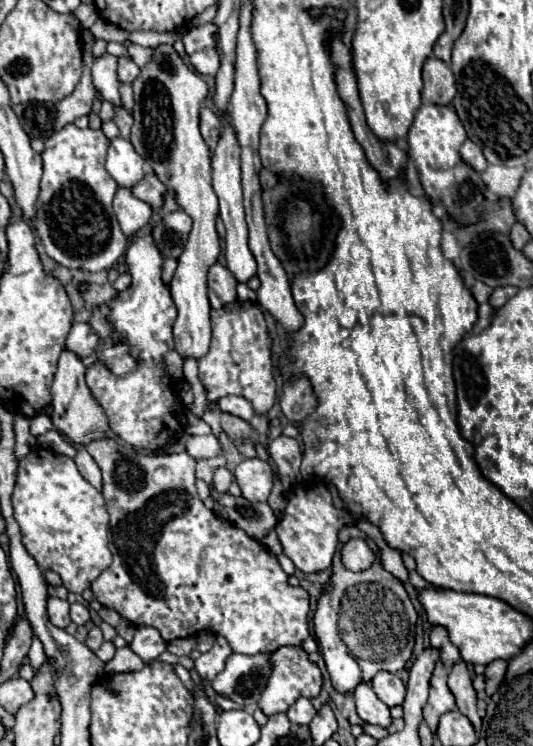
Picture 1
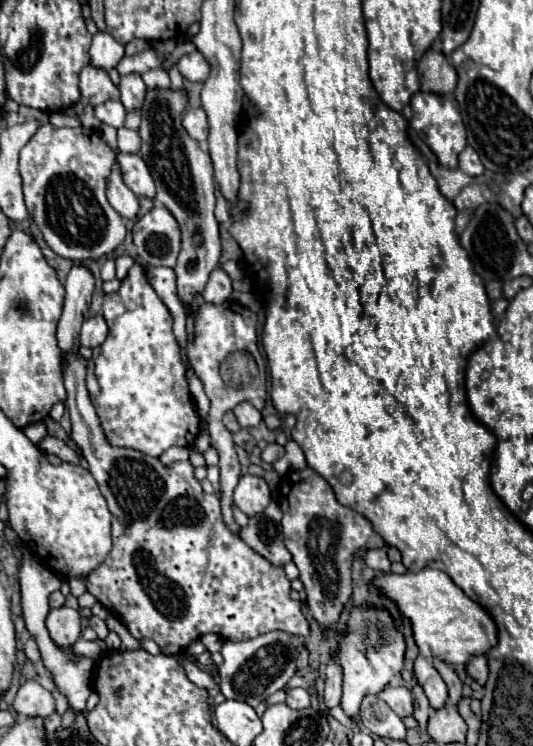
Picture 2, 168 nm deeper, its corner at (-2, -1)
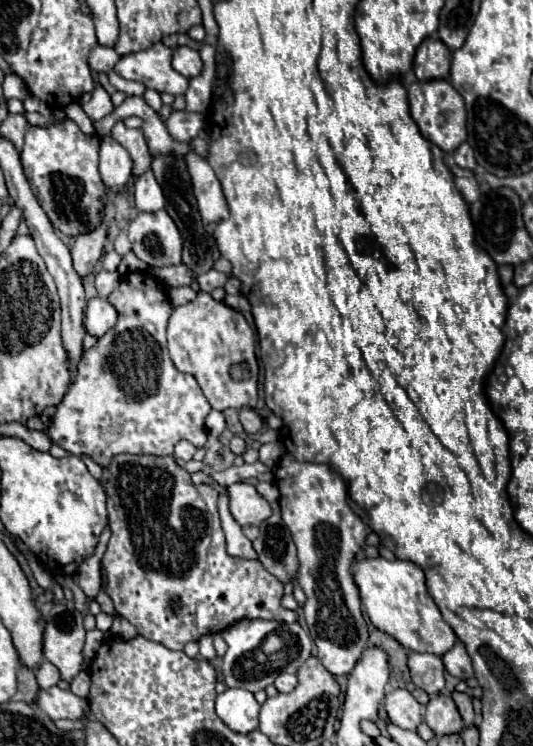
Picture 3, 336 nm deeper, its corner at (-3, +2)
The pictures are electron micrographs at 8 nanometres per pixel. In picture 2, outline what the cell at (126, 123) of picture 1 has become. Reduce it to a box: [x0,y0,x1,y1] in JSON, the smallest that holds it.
[95,101,125,129]

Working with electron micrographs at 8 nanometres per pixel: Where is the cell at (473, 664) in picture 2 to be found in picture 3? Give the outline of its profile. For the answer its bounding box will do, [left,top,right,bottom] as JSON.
[442,642,474,680]

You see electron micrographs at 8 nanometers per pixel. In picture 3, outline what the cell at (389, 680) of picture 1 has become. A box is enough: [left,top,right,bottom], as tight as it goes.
[384,688,422,730]

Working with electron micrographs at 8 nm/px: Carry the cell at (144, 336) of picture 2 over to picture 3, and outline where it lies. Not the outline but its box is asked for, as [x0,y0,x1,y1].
[48,272,212,466]

